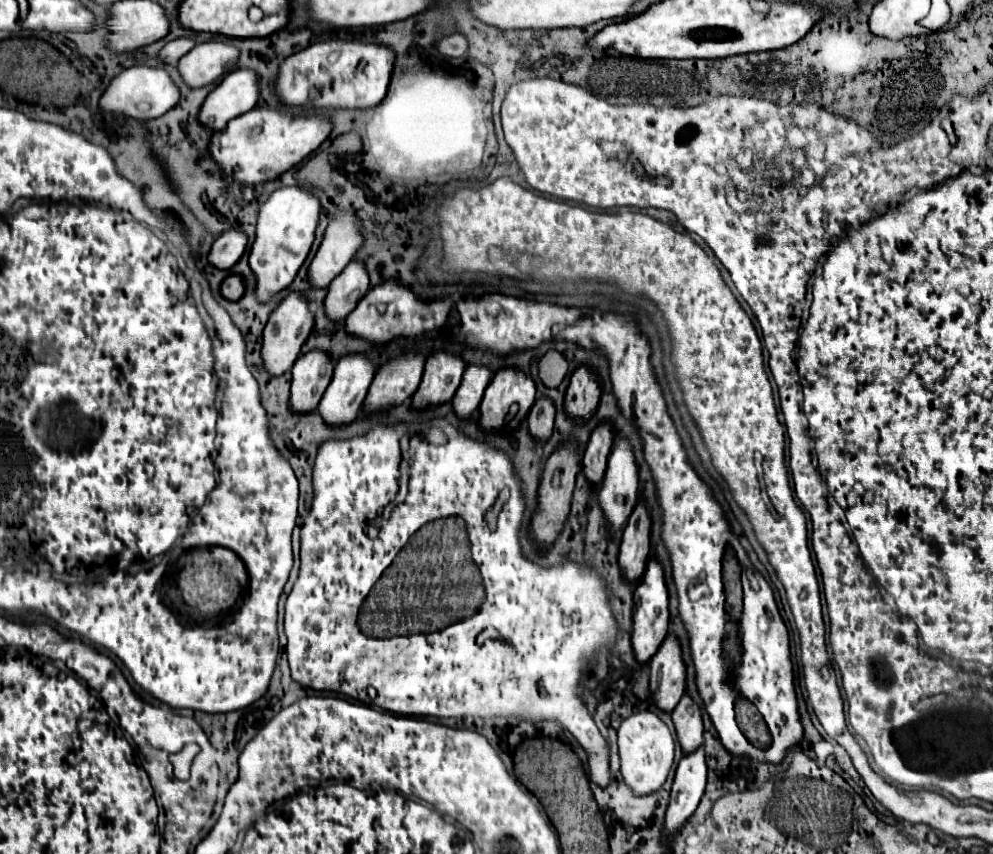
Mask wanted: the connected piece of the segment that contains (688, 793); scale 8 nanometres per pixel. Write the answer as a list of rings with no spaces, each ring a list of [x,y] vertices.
[[[704,745],[682,757],[672,785],[672,797],[666,815],[666,831],[674,833],[696,811],[700,797],[704,795],[706,773],[708,765],[704,759]]]

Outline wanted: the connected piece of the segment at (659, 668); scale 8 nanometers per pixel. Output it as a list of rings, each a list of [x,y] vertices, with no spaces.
[[[670,631],[650,661],[650,691],[656,705],[672,711],[686,687],[686,665],[678,637]]]

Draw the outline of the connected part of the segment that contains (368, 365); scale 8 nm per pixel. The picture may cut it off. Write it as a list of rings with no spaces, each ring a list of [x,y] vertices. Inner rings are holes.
[[[364,353],[344,355],[338,361],[334,377],[318,405],[320,415],[332,425],[350,423],[368,393],[374,369],[374,363]]]

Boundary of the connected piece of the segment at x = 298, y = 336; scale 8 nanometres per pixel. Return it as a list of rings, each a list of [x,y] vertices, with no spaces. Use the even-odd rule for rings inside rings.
[[[292,291],[286,295],[286,299],[280,301],[280,305],[270,313],[270,319],[264,327],[264,345],[262,345],[262,359],[270,375],[282,375],[286,373],[292,363],[296,361],[302,343],[310,335],[314,327],[314,313],[308,307],[308,301],[298,293]]]

